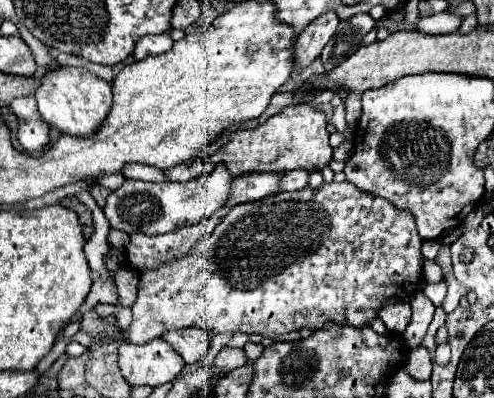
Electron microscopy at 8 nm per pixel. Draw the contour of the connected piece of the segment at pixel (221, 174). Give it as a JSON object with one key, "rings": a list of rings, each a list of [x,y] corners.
{"rings":[[[217,165],[211,173],[185,181],[185,183],[145,183],[135,179],[125,179],[125,183],[113,191],[107,197],[105,205],[105,217],[111,227],[121,229],[125,233],[143,231],[143,233],[167,233],[183,225],[193,225],[217,209],[227,201],[229,197],[229,185],[233,181],[233,175],[225,169],[225,165]]]}

